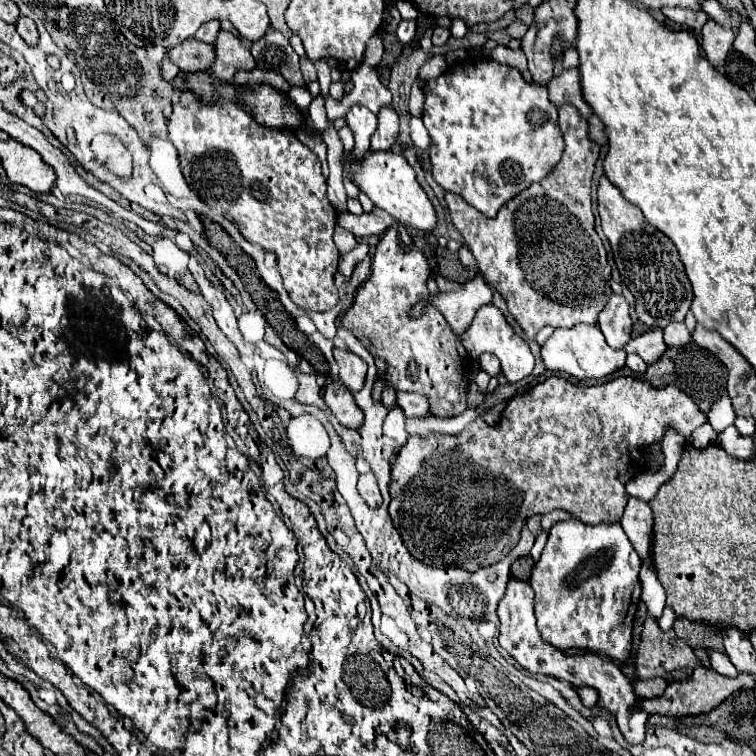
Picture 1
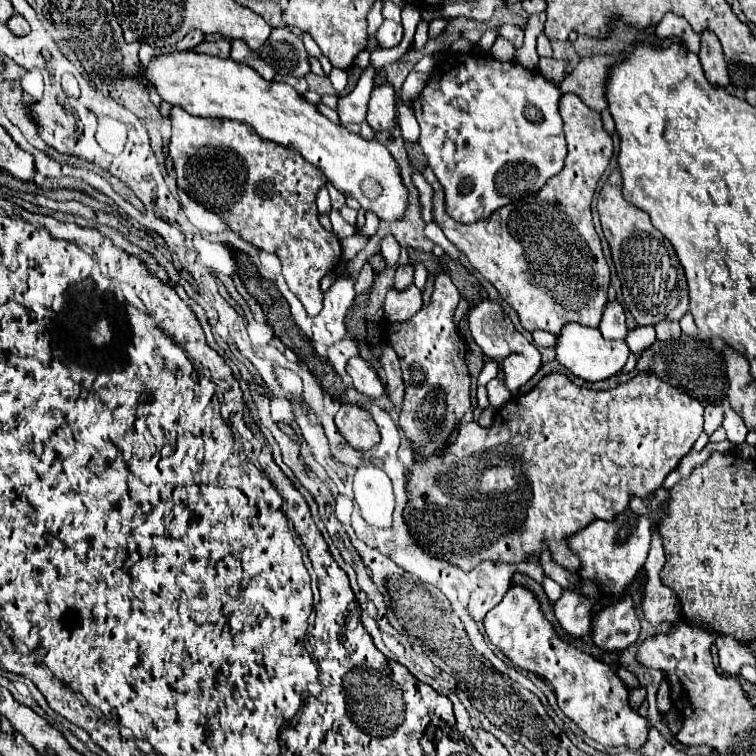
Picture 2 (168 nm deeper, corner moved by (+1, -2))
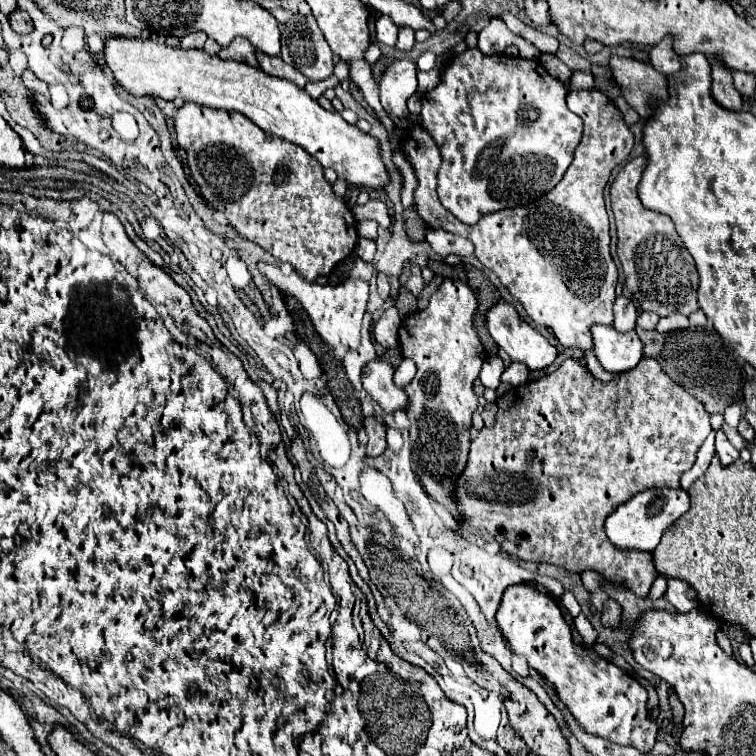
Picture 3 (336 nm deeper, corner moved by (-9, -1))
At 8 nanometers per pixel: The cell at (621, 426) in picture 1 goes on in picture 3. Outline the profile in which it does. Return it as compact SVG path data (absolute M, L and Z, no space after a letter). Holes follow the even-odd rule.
M566 359L554 373L540 377L538 381L530 381L524 385L518 385L514 389L510 389L508 393L501 396L496 401L498 407L498 415L496 415L496 425L490 429L482 429L470 443L470 457L468 457L468 465L464 469L464 473L458 479L456 485L456 505L462 507L464 513L464 521L460 525L462 535L464 537L476 537L476 541L498 541L502 545L502 549L522 561L536 561L536 563L550 563L556 567L562 567L566 571L572 573L582 573L582 571L596 571L600 573L604 579L618 583L626 589L630 589L632 593L636 593L638 597L646 597L654 579L658 577L658 571L654 567L654 555L652 553L640 553L640 551L620 551L616 549L606 533L604 533L604 521L608 515L612 515L622 503L626 503L628 499L632 499L632 495L650 489L650 487L676 487L682 473L688 471L694 461L696 461L696 453L698 447L704 443L704 439L708 437L708 433L712 431L710 427L710 415L706 413L704 405L694 399L690 393L686 393L680 385L676 385L658 365L658 361L654 359L642 359L640 365L628 373L620 373L616 379L612 379L610 383L604 383L596 377L592 377L586 367L582 367L580 361L576 359Z

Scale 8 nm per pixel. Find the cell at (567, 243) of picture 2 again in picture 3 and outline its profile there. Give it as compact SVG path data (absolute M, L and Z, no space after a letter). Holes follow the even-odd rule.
M584 89L584 91L570 91L566 97L568 109L582 117L584 121L584 135L580 145L576 147L574 161L564 173L562 181L542 199L524 205L524 207L512 207L496 213L488 213L488 217L480 219L476 225L464 225L448 209L444 209L436 195L436 171L440 165L440 151L436 143L432 141L430 133L424 131L422 125L416 125L416 129L404 129L402 131L402 153L410 161L416 177L418 187L414 191L414 209L430 229L444 229L454 235L466 237L474 245L474 257L488 269L492 269L502 285L512 293L516 301L524 307L528 317L554 331L556 339L562 347L576 347L576 349L592 349L592 335L590 325L604 323L612 325L612 305L614 305L614 287L618 279L618 269L610 257L610 235L608 235L608 213L604 207L604 187L608 183L608 177L612 169L626 161L630 155L630 149L634 145L634 135L624 123L622 113L616 109L616 105L602 95L598 89Z

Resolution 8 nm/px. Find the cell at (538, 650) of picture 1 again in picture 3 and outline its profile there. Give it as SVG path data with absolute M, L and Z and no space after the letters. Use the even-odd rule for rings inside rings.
M510 585L502 595L496 621L512 651L524 655L530 667L554 685L558 699L586 733L636 747L642 753L654 747L658 725L648 717L646 689L596 651L574 645L570 627L552 597L528 585Z

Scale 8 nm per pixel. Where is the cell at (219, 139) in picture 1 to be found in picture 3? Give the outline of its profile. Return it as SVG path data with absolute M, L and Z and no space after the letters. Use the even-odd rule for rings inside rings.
M184 103L174 113L174 129L178 145L188 153L188 167L202 197L218 211L222 211L228 223L248 241L260 245L276 259L294 265L294 269L306 279L314 281L334 269L336 263L346 259L358 241L356 221L350 205L344 197L332 191L332 185L324 179L324 169L318 161L312 161L304 149L278 137L268 137L258 125L252 125L248 117L224 109L204 109L204 105Z

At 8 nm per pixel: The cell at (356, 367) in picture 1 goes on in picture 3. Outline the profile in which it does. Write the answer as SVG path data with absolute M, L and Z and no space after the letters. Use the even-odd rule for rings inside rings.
M370 361L362 369L364 389L384 409L384 413L394 413L408 405L408 395L404 395L404 389L394 385L392 375L394 367L386 361Z

